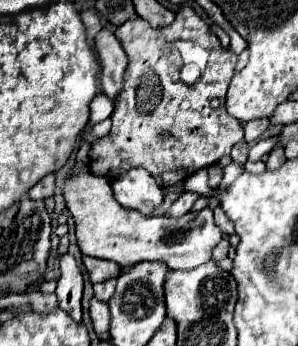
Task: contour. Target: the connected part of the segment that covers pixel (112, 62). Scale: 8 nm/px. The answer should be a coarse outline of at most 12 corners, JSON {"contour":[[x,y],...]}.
{"contour":[[110,30],[94,42],[102,64],[102,92],[114,100],[128,56]]}

